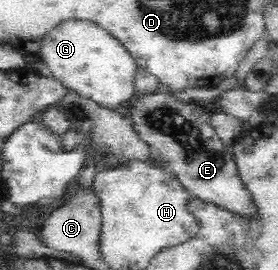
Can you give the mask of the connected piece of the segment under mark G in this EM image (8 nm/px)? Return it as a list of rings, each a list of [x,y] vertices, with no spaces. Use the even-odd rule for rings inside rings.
[[[74,19],[61,22],[43,36],[36,50],[52,76],[82,98],[114,109],[120,105],[127,106],[135,96],[136,61],[119,40],[94,22]]]

